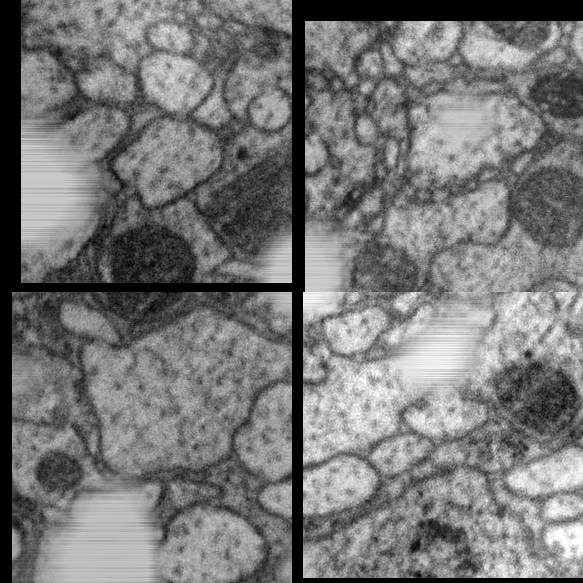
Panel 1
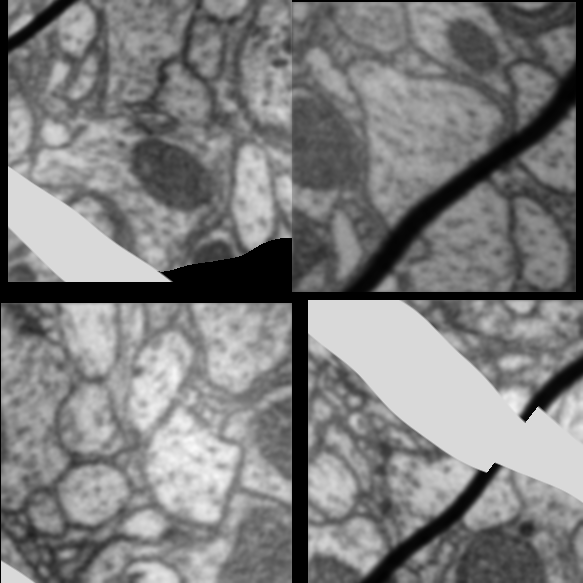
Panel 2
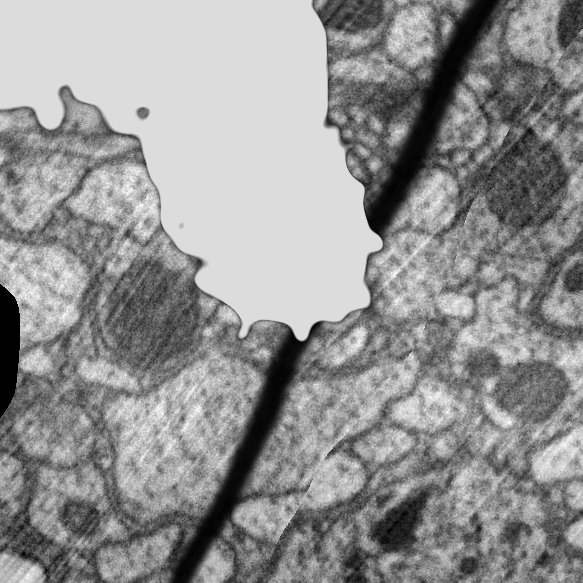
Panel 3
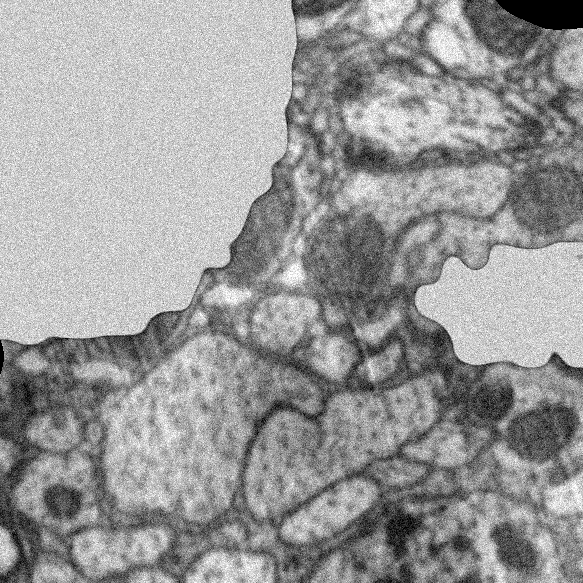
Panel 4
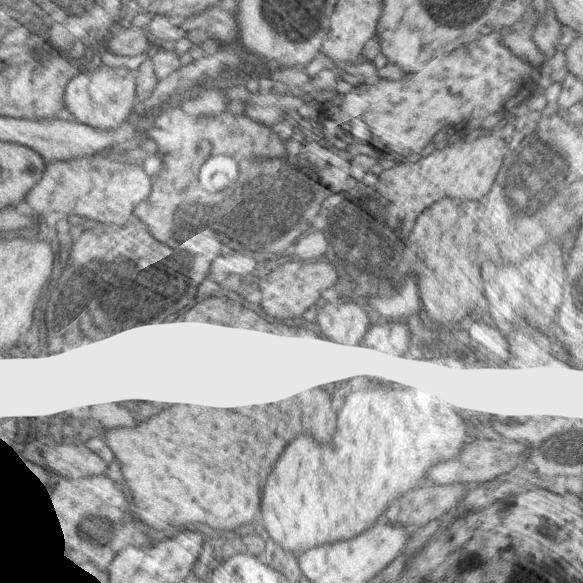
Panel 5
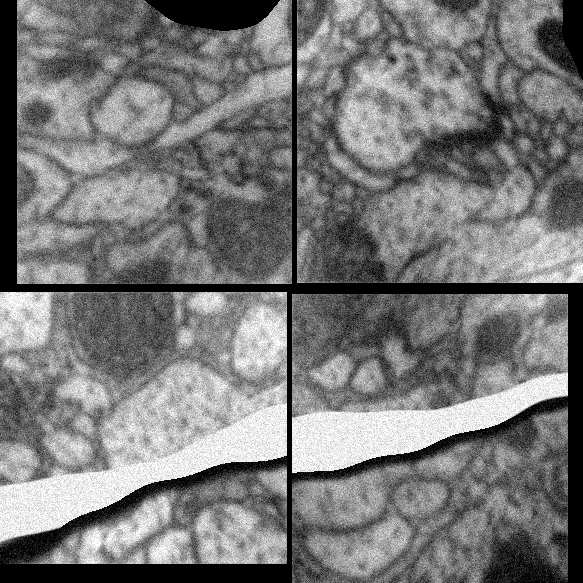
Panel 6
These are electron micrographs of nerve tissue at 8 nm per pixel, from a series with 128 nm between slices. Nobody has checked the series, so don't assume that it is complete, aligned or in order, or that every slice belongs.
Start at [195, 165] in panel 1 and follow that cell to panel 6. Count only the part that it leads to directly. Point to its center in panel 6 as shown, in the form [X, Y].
[124, 195]

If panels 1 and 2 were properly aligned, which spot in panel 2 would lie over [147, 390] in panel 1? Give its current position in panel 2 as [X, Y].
[402, 124]

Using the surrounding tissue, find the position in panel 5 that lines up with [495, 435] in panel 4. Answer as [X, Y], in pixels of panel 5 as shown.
[523, 445]

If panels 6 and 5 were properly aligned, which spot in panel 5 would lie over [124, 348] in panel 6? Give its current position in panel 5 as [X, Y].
[143, 310]

